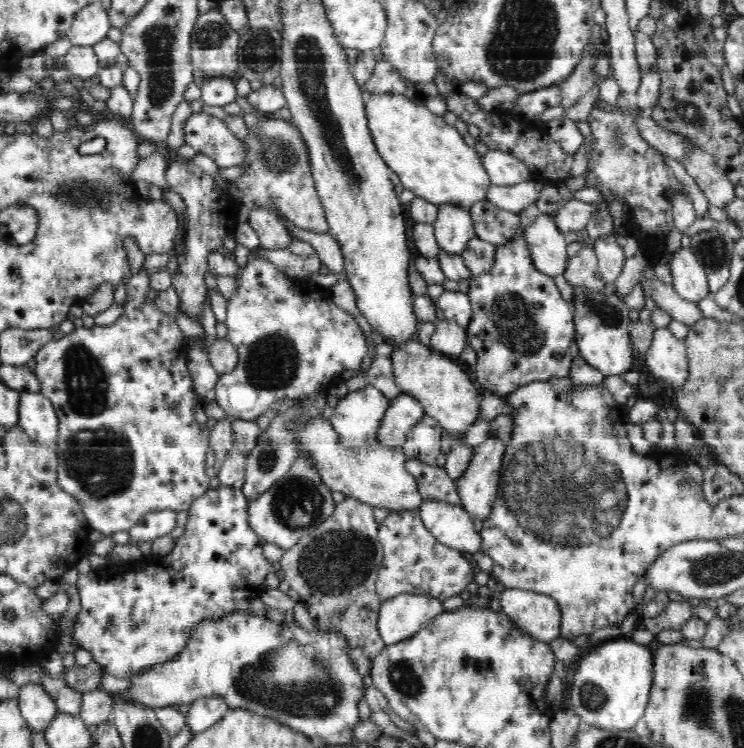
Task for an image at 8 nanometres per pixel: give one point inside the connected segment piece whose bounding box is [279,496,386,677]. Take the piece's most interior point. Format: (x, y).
(334, 569)

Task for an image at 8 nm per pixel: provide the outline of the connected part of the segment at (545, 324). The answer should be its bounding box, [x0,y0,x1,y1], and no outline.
[466,234,579,397]

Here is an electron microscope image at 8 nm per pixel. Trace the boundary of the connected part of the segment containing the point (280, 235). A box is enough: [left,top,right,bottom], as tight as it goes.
[247,208,293,250]

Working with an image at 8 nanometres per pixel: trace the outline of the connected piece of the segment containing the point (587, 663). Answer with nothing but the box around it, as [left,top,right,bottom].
[570,637,653,731]

